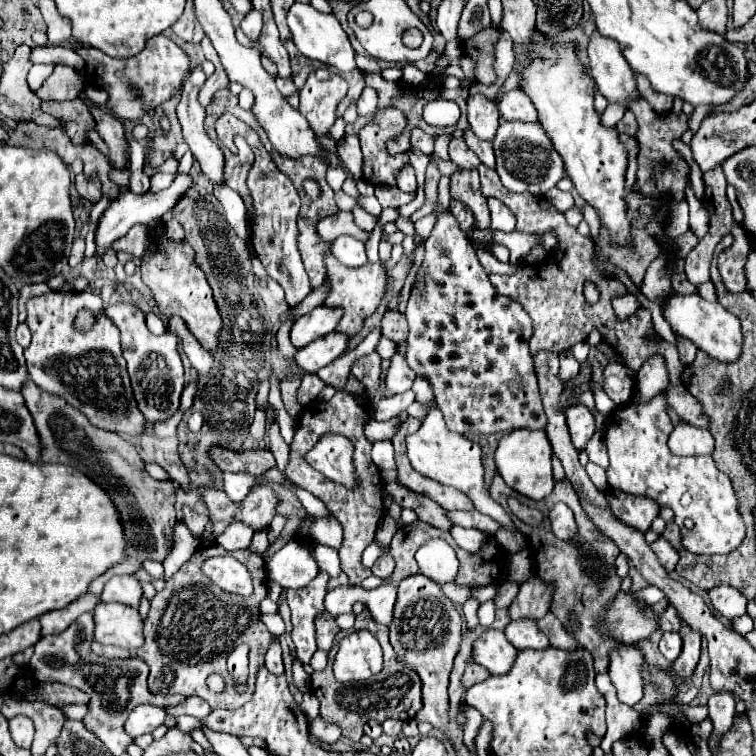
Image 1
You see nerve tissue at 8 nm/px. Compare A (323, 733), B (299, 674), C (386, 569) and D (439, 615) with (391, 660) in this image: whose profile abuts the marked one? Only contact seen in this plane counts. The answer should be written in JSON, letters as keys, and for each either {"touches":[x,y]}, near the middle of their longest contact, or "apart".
{"A":{"touches":[331,723]},"B":{"touches":[309,683]},"C":"apart","D":{"touches":[410,667]}}

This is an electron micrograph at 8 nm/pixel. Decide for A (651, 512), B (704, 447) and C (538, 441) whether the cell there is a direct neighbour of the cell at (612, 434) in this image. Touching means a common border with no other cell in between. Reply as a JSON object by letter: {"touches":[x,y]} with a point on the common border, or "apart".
{"A":{"touches":[637,494]},"B":{"touches":[682,455]},"C":"apart"}

